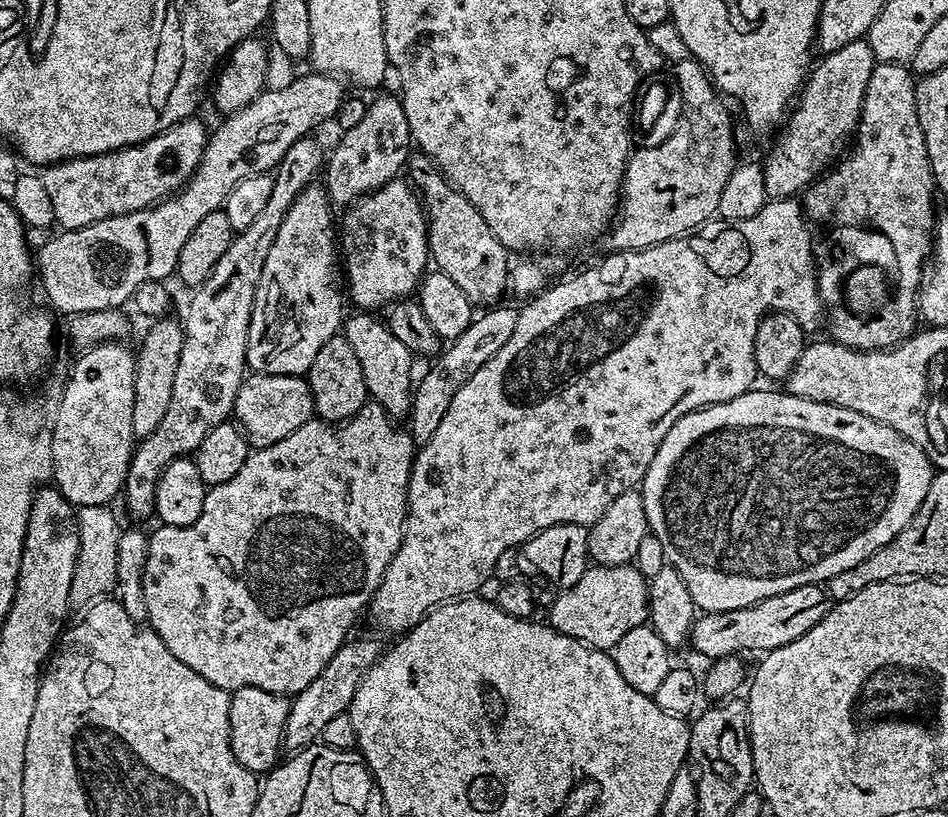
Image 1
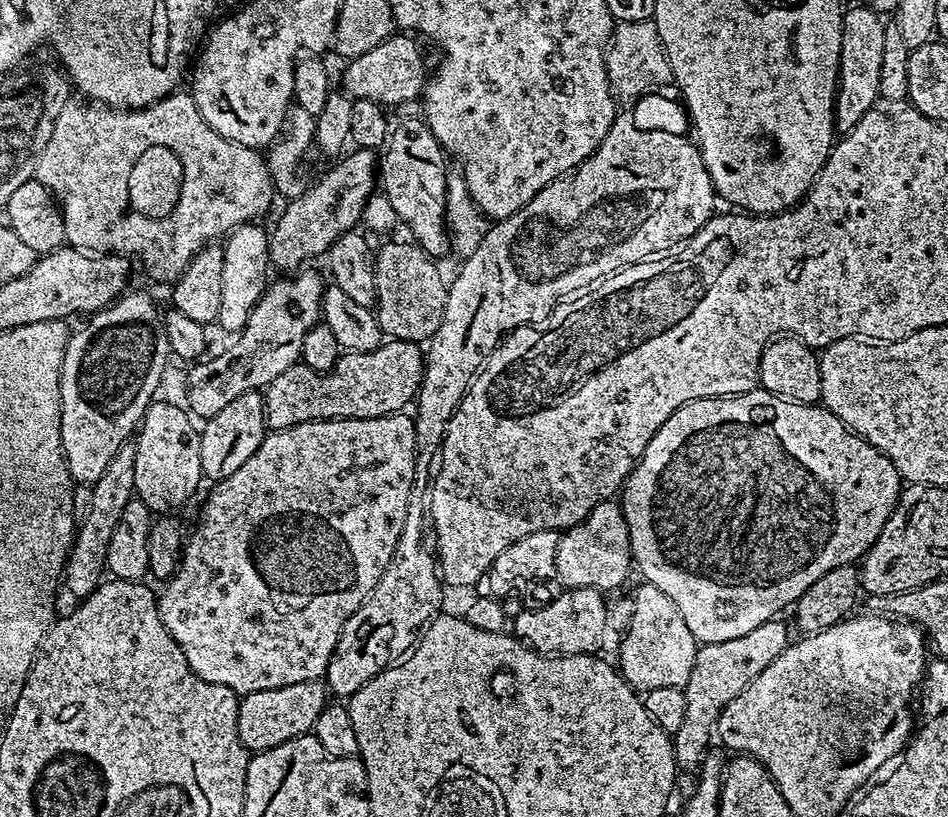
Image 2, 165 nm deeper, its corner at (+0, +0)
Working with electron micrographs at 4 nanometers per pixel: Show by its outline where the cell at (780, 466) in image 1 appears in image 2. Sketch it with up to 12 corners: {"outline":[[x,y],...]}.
{"outline":[[757,386],[684,404],[622,489],[700,644],[855,565],[894,462]]}

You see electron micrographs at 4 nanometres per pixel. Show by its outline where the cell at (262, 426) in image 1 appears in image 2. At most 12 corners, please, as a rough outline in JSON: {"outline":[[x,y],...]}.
{"outline":[[385,339],[263,389],[264,422],[382,418],[415,401],[425,353]]}

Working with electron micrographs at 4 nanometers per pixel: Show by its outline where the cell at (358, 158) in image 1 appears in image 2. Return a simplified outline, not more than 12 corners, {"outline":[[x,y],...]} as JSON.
{"outline":[[356,148],[271,225],[284,274],[361,223],[377,153]]}

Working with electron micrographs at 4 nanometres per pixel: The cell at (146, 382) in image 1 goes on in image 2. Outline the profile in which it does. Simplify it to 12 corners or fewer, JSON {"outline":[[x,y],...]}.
{"outline":[[135,443],[118,446],[79,521],[64,584],[81,600],[134,498]]}

